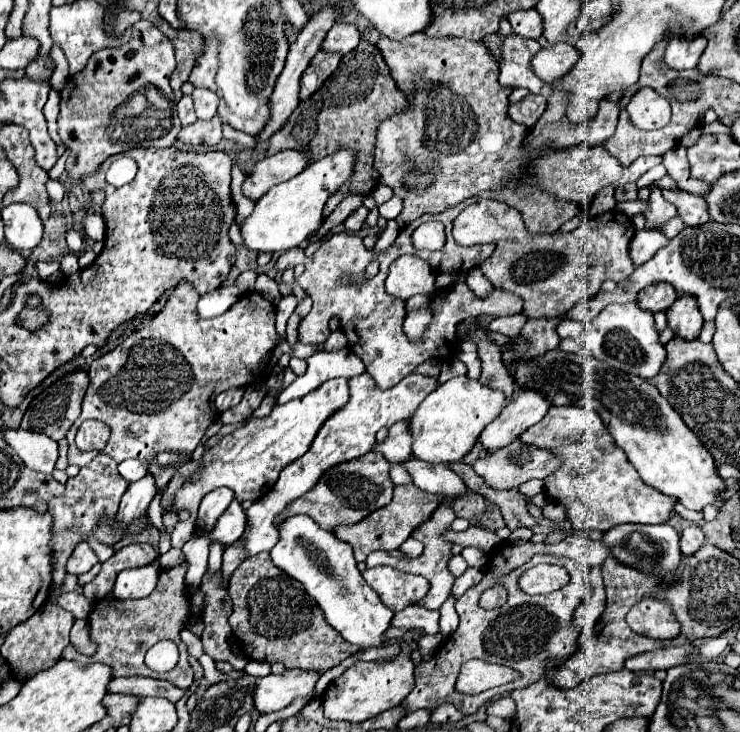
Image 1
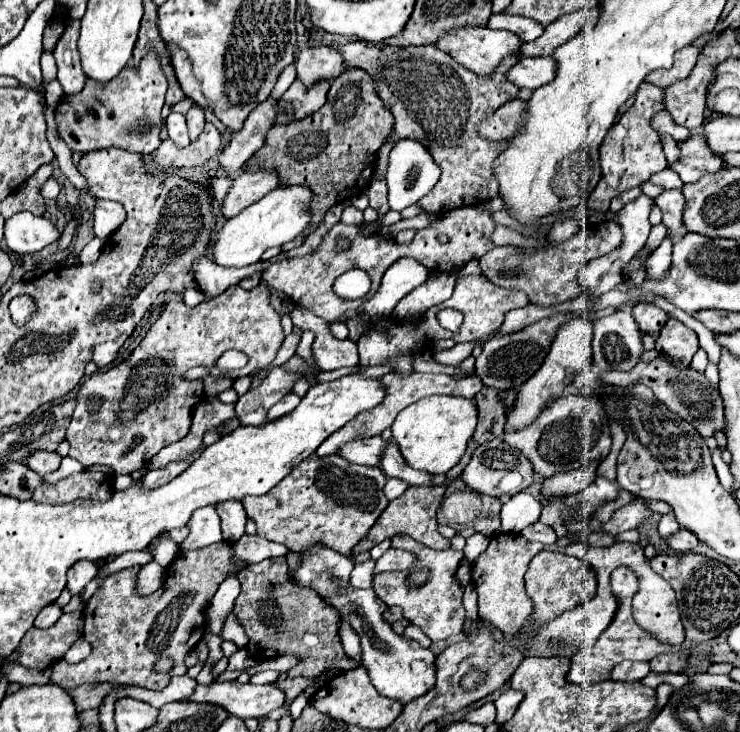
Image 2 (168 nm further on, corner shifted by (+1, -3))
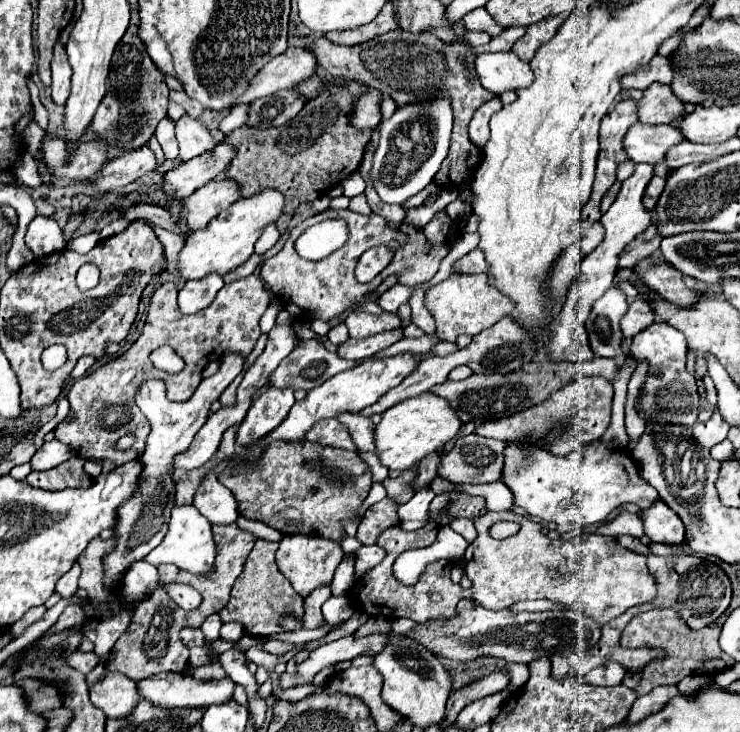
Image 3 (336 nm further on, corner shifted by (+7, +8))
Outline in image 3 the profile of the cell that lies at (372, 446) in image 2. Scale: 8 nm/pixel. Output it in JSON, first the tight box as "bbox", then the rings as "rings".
{"bbox":[306,419,356,451],"rings":[[[326,419],[326,421],[318,421],[318,425],[312,425],[306,431],[306,441],[314,441],[320,445],[330,445],[330,447],[340,447],[340,449],[350,449],[354,451],[356,445],[352,443],[350,433],[342,427],[342,423],[338,423],[336,419]]]}

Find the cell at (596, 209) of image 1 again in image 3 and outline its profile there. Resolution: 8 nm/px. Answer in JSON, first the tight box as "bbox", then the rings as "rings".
{"bbox":[582,99,636,221],"rings":[[[632,99],[620,101],[616,109],[608,113],[600,123],[600,153],[596,161],[596,181],[592,197],[582,209],[584,221],[598,221],[602,217],[600,201],[616,181],[616,167],[626,161],[622,139],[632,123],[636,123],[636,101]]]}

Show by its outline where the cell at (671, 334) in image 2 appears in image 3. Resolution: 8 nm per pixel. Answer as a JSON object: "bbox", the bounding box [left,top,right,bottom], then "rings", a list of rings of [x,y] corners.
{"bbox":[626,321,700,427],"rings":[[[662,321],[652,323],[642,333],[632,339],[632,345],[626,355],[632,355],[638,361],[646,361],[648,377],[638,395],[638,411],[644,413],[644,419],[658,425],[686,425],[692,427],[698,419],[700,393],[698,379],[686,371],[686,337]]]}

